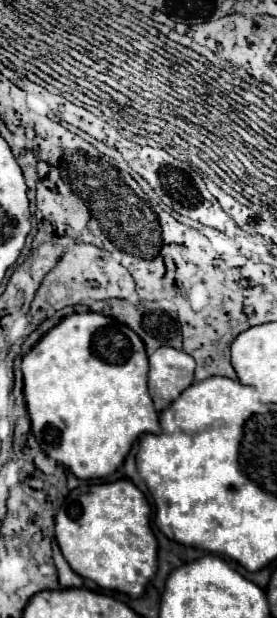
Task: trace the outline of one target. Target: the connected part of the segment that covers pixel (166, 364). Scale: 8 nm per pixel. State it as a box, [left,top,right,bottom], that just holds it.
[148,347,194,411]

